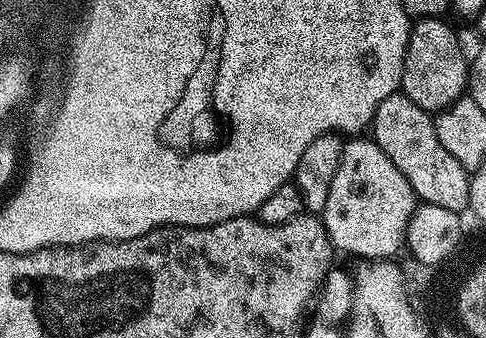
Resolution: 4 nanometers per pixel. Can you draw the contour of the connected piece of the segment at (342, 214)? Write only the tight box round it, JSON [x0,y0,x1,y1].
[323,137,419,261]

